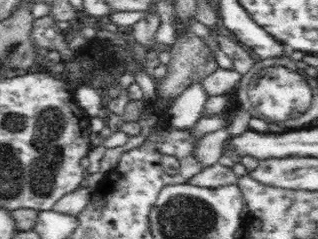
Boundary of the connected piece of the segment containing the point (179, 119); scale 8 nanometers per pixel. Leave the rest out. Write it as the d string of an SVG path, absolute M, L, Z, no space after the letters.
M198 84L186 88L168 107L172 128L183 130L192 127L200 119L208 96Z

